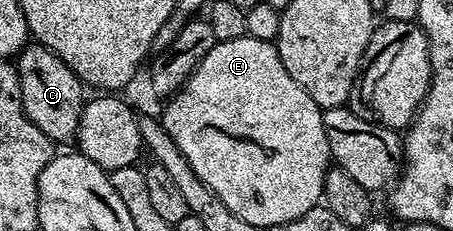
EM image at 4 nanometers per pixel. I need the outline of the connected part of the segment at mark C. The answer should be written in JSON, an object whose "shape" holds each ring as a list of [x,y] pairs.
{"shape":[[[28,42],[17,56],[17,70],[21,85],[21,105],[23,111],[49,137],[51,142],[62,145],[76,138],[79,129],[79,118],[85,102],[85,84],[77,78],[44,43]]]}

